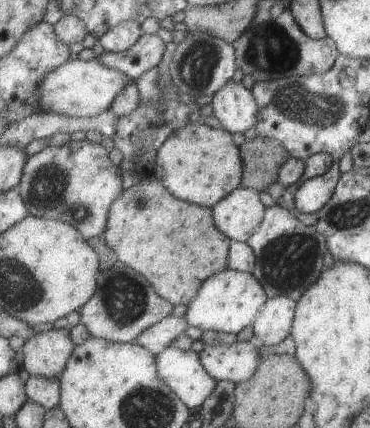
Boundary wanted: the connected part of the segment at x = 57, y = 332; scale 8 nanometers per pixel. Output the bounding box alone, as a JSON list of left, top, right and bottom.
[22,327,77,377]

